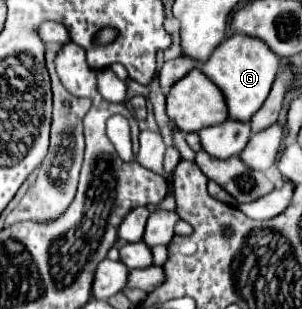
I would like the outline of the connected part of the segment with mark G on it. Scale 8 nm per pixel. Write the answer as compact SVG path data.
M232 35L214 49L208 61L202 63L200 71L222 89L228 103L230 119L250 121L250 117L266 101L272 83L276 79L278 67L280 67L280 57L264 41L250 35Z

